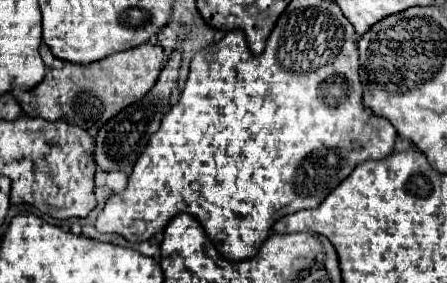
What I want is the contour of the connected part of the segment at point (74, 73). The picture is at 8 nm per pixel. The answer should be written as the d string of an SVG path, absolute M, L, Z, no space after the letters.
M145 42L133 50L109 56L107 60L93 64L73 64L61 58L55 58L51 50L41 44L41 58L47 66L45 78L29 92L31 106L23 108L27 116L39 116L45 120L63 120L79 128L101 128L109 118L121 112L125 106L139 102L155 84L163 68L163 50L157 44Z

